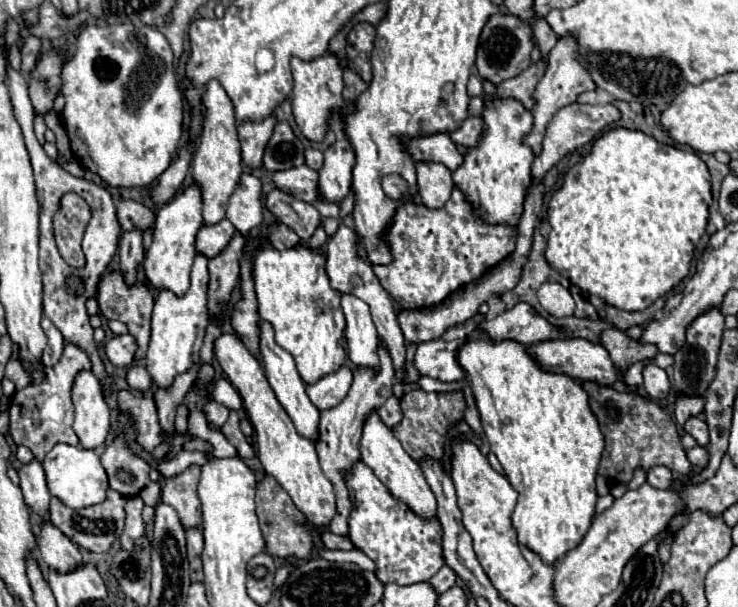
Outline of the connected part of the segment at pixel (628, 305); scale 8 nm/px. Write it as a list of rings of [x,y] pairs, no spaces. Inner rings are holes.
[[[615,127],[605,131],[595,143],[591,153],[575,167],[569,169],[569,173],[563,179],[561,189],[551,197],[549,201],[549,209],[547,209],[547,219],[551,223],[551,233],[547,239],[547,249],[545,249],[545,257],[549,261],[549,265],[559,271],[563,277],[567,277],[573,285],[581,287],[583,291],[597,295],[601,299],[605,299],[609,305],[623,309],[623,311],[641,311],[645,307],[649,307],[657,297],[667,295],[675,285],[679,285],[679,281],[689,273],[691,267],[691,257],[693,257],[693,249],[695,243],[701,239],[701,235],[705,233],[705,225],[709,219],[709,203],[711,203],[711,181],[709,181],[709,171],[707,165],[689,151],[681,151],[677,147],[667,147],[663,143],[659,143],[655,137],[643,133],[643,131],[633,131],[633,129],[625,129],[625,127]]]

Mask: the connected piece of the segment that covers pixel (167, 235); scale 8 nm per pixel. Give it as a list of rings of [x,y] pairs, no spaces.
[[[197,183],[177,191],[175,197],[157,211],[153,243],[145,253],[145,277],[153,287],[171,289],[177,295],[183,295],[189,289],[189,273],[195,257],[195,235],[201,225],[201,187]]]

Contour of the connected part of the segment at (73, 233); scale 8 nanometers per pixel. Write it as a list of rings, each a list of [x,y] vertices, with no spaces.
[[[67,193],[61,199],[61,209],[53,217],[55,241],[59,247],[61,257],[71,267],[85,267],[85,255],[81,251],[81,235],[85,231],[85,201],[75,195]]]

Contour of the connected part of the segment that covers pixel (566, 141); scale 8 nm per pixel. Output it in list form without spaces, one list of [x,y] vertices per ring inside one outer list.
[[[571,103],[567,107],[563,107],[561,111],[557,111],[557,115],[551,119],[545,139],[543,139],[543,149],[541,153],[535,157],[533,167],[531,167],[531,183],[539,183],[545,173],[559,161],[565,157],[565,153],[589,143],[599,131],[603,131],[607,125],[615,123],[619,119],[619,109],[613,105],[581,105],[581,103]]]

